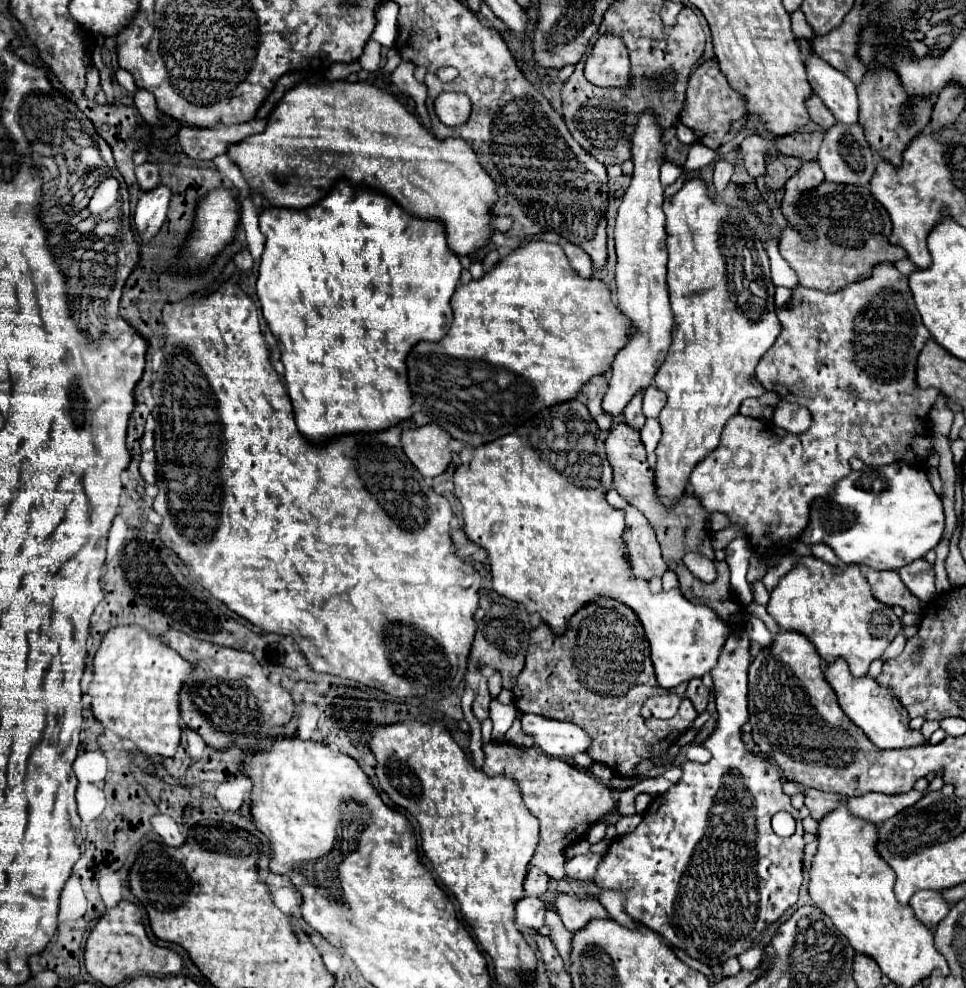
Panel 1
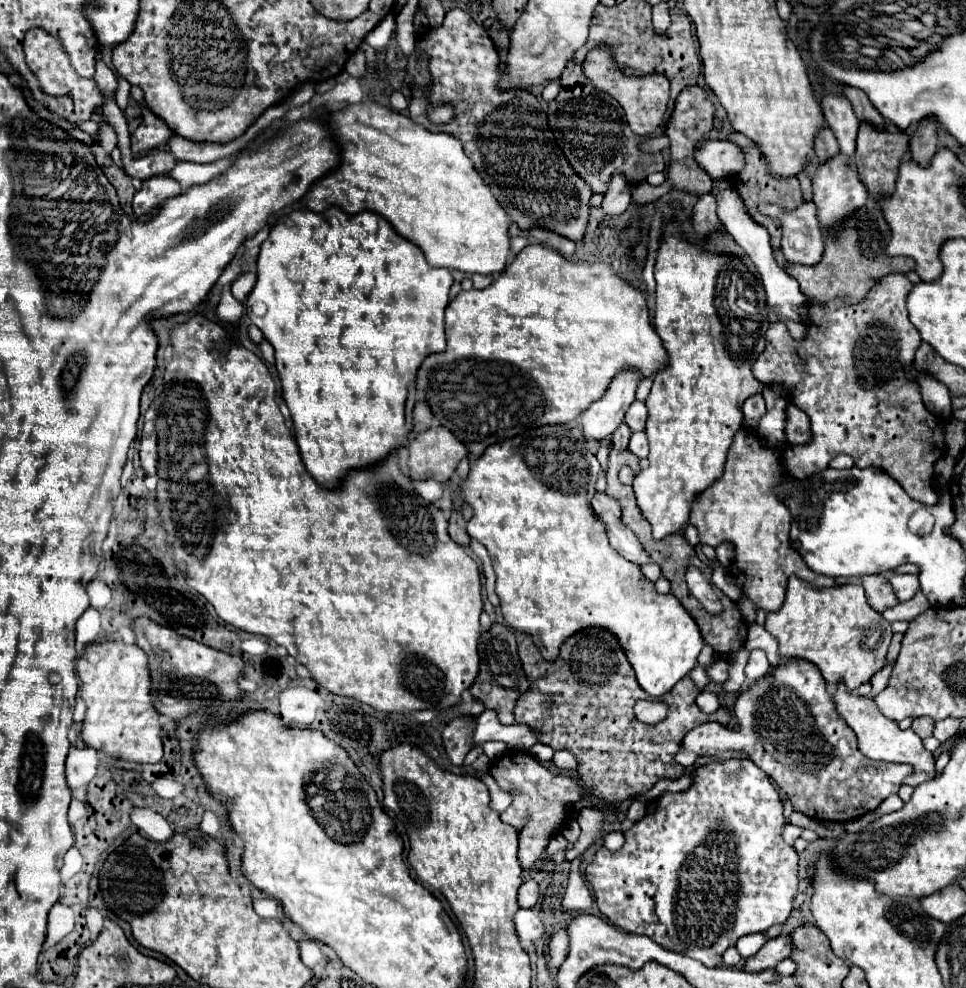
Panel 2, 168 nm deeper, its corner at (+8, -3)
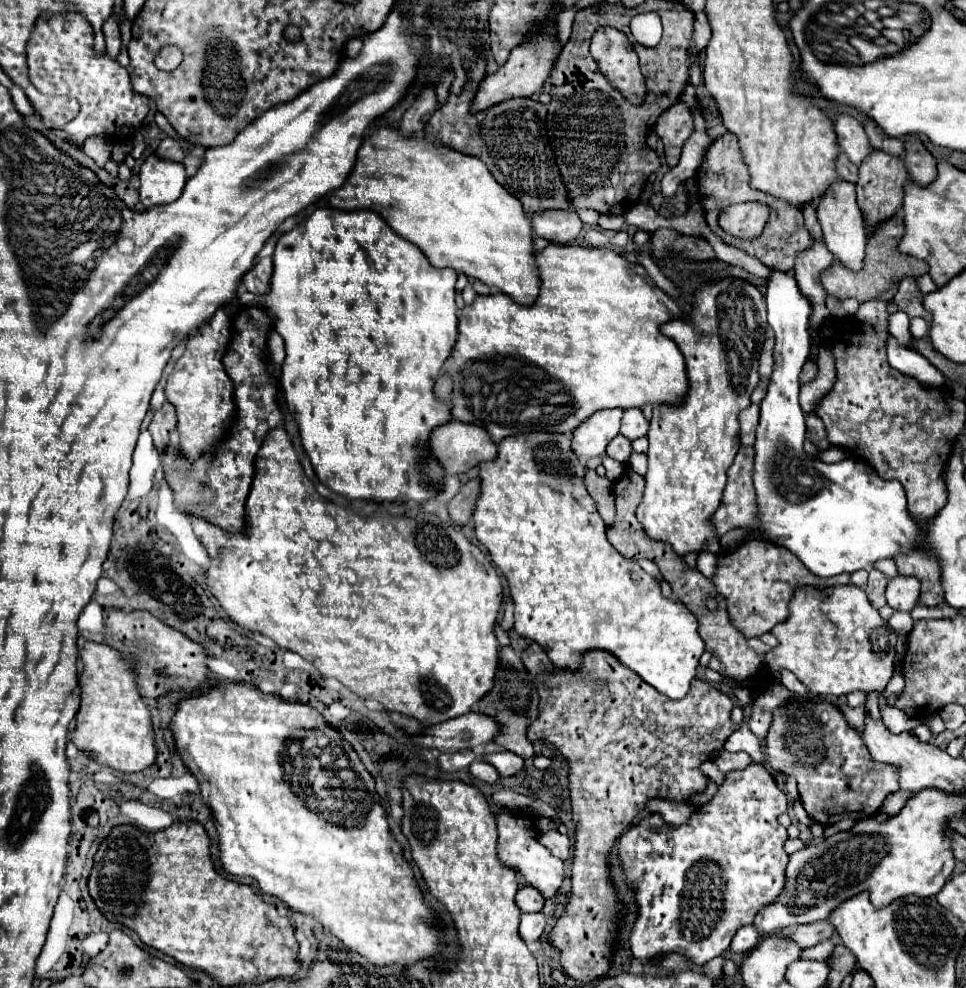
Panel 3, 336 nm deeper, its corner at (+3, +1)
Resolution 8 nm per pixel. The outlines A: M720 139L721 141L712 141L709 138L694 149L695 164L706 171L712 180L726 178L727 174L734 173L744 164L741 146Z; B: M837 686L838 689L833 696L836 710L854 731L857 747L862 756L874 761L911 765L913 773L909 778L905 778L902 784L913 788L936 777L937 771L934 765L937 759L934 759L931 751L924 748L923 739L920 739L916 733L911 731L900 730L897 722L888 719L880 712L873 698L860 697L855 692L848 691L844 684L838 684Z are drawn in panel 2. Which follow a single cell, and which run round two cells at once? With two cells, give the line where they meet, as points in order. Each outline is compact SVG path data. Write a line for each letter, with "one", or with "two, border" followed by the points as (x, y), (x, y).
A: one
B: one

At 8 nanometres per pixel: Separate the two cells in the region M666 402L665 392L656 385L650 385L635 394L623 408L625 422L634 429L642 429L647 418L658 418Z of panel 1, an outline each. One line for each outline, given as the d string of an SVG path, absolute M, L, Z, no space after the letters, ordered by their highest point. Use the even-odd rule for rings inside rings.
M650 385L643 394L642 412L646 418L658 418L667 402L665 392L656 385Z
M645 389L635 394L632 400L623 408L623 414L626 418L627 425L632 426L634 429L642 429L647 418L642 412L643 394Z

